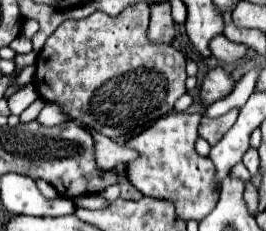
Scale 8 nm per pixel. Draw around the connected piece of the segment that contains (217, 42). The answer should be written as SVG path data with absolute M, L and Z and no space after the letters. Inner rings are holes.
M223 34L215 36L215 38L211 40L209 48L211 48L211 54L217 56L219 60L223 60L223 62L235 62L237 58L241 58L241 52L243 52L243 56L245 56L245 52L247 52L245 46L239 46L239 44L235 44L235 42L227 40Z

